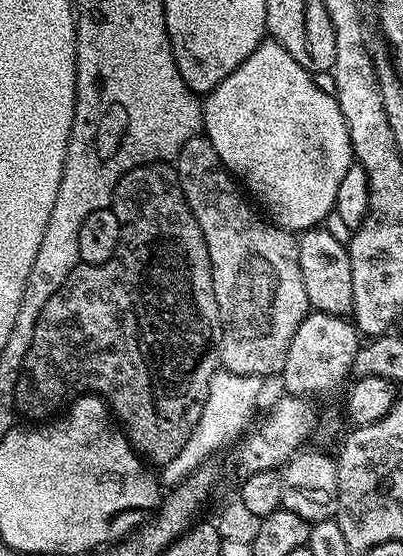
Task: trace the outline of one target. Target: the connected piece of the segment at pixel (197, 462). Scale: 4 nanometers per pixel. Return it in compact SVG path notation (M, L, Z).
M217 370L214 378L210 378L210 390L206 394L206 406L202 406L202 418L198 418L198 426L190 430L190 438L186 438L186 446L182 446L182 454L178 458L170 458L159 469L158 479L161 485L175 486L187 480L192 473L209 463L208 459L219 448L224 448L247 424L248 418L256 408L260 395L264 392L265 377L247 376Z

